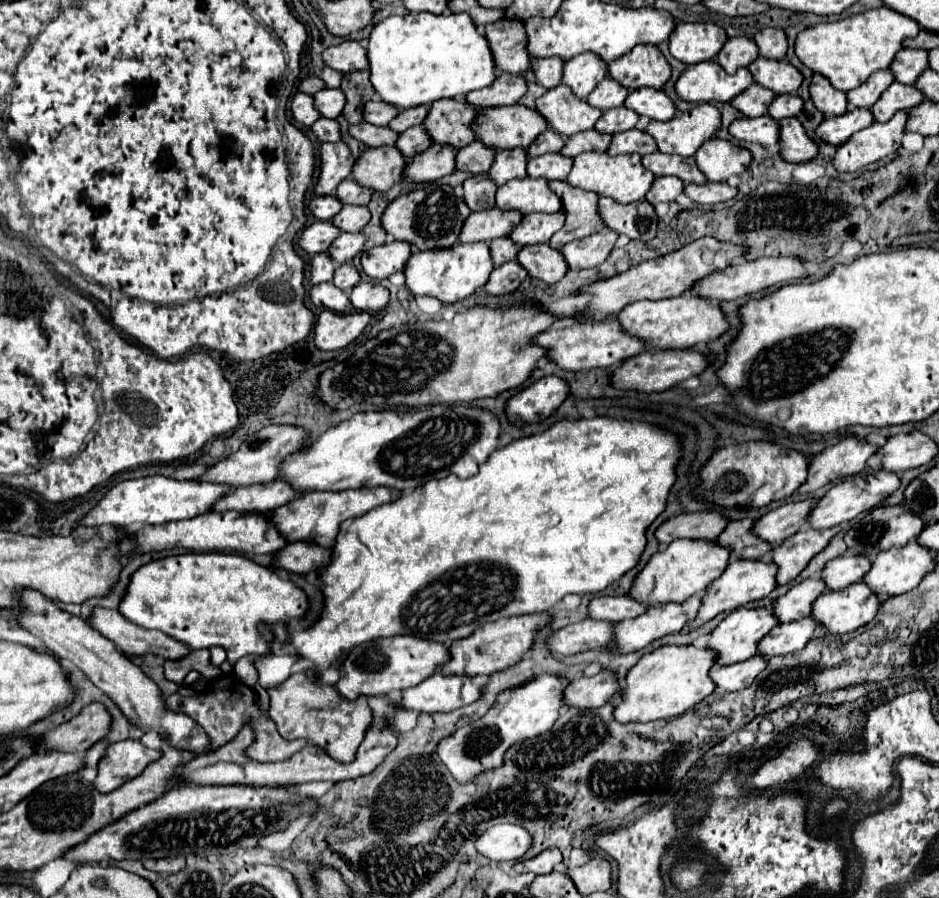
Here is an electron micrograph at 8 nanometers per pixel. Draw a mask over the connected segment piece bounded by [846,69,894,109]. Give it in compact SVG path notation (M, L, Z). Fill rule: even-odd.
M890 69L876 71L874 75L870 75L870 79L866 83L862 83L860 87L846 93L848 103L852 103L854 107L870 109L870 107L874 107L874 103L882 95L882 91L886 91L886 87L890 87L892 81L894 81L894 75L892 75Z

